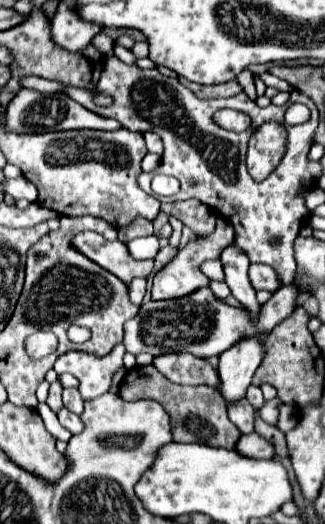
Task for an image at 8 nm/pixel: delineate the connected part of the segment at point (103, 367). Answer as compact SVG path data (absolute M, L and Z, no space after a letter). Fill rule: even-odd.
M117 345L109 355L95 357L83 351L67 351L57 357L57 373L73 373L79 379L79 391L83 399L93 399L109 391L111 381L123 365L125 347Z

